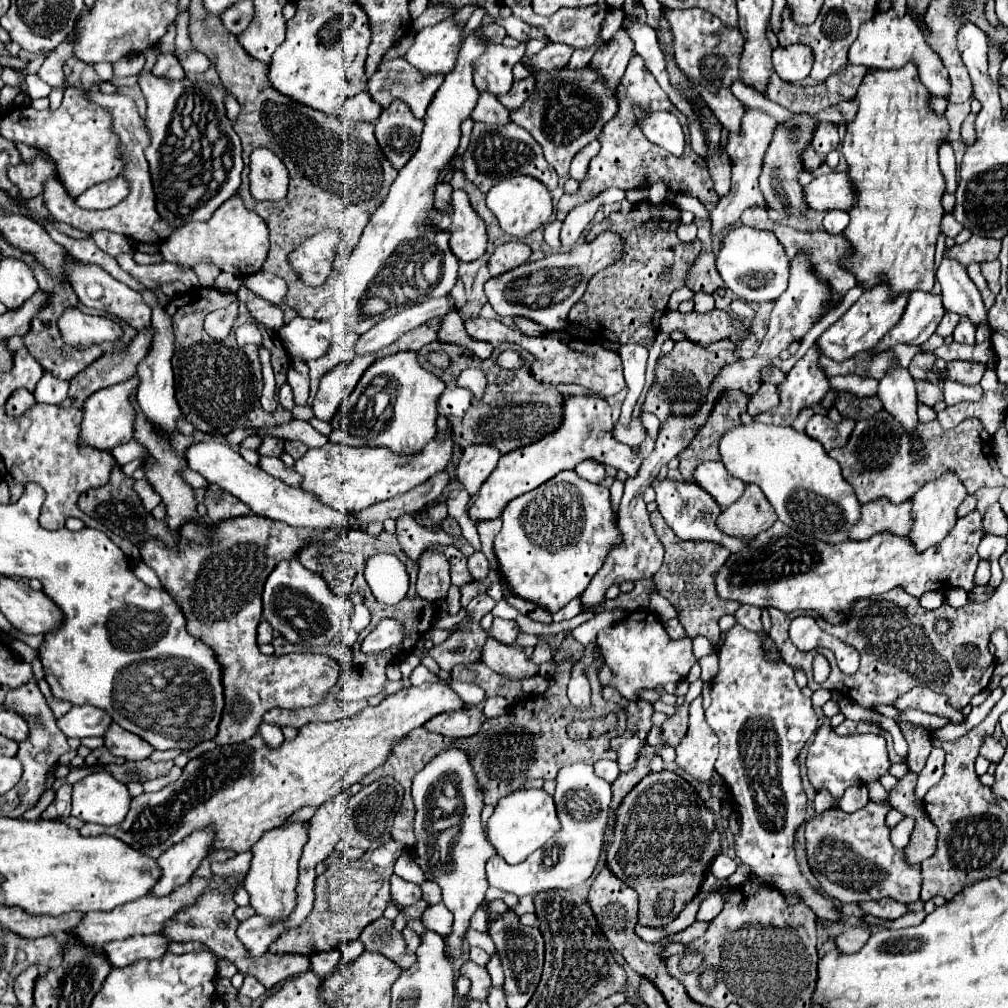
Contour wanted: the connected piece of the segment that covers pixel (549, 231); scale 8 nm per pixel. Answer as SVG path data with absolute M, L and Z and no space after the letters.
M552 219L548 225L546 225L546 229L544 229L544 239L546 239L546 243L550 245L550 247L560 247L560 239L558 239L558 235L560 235L560 221L558 219Z

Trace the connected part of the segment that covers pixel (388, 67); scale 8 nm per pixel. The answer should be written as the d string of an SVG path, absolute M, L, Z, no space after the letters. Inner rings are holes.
M386 59L380 63L378 71L368 79L366 91L382 109L386 109L394 99L400 99L408 103L416 119L422 119L426 113L426 107L430 105L430 99L434 97L434 91L438 91L442 81L444 81L444 75L432 75L430 79L422 79L422 75L418 75L418 71L414 71L414 67L406 63L406 59Z

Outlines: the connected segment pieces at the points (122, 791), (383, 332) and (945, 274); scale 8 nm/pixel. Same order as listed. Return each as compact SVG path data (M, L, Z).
M98 771L74 785L72 815L100 825L118 825L130 809L130 793L110 773Z
M444 295L440 299L428 299L424 303L418 303L414 307L408 307L400 313L386 315L380 319L370 331L366 331L360 341L356 343L356 355L362 353L374 353L380 351L382 347L388 347L396 339L400 339L406 331L420 327L422 323L434 319L434 317L444 317L452 309L456 309L456 301L452 295Z
M944 257L936 269L936 279L942 285L942 303L946 311L966 315L976 325L988 317L988 309L982 303L980 291L968 277L966 267L956 259Z

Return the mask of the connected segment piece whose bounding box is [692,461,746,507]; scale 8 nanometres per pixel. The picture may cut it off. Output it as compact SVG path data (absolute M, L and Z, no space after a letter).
M704 461L694 471L694 483L700 485L720 507L728 507L730 503L738 501L744 491L744 483L726 475L722 461Z

